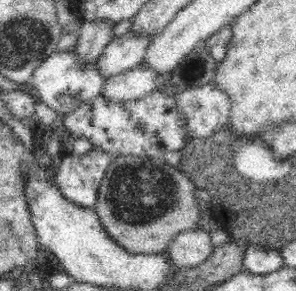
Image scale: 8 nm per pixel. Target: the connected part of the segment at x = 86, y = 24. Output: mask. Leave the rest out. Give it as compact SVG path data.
M108 19L101 21L82 21L79 27L80 35L71 49L84 63L96 63L105 46L112 41L114 23Z

